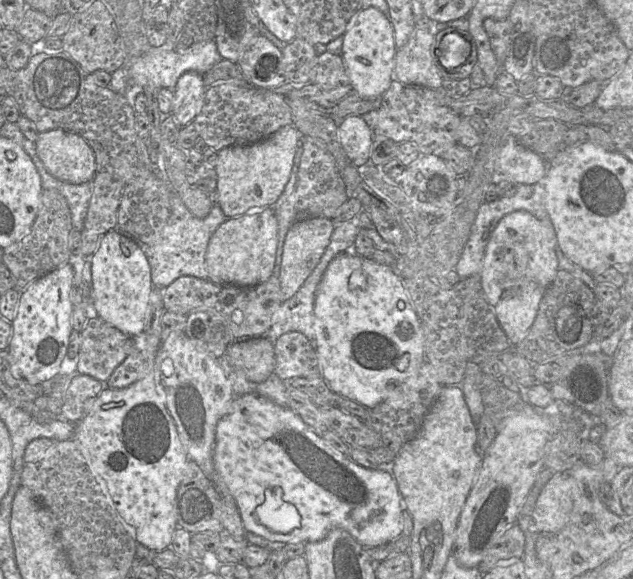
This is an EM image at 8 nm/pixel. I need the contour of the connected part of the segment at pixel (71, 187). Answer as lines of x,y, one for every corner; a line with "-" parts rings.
43,163
34,164
41,176
43,189
56,189
65,197
71,213
73,230
82,231
93,192
93,181
81,184
65,182
51,175

